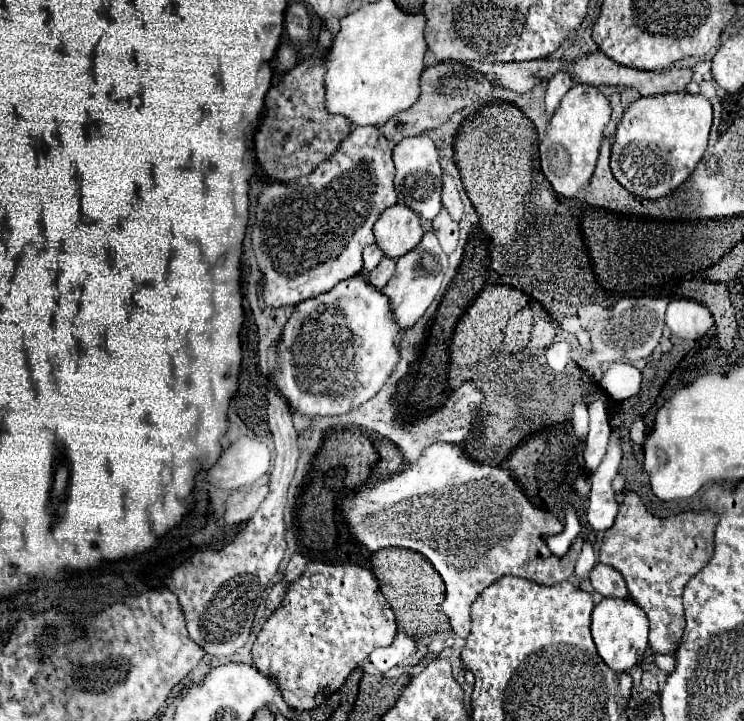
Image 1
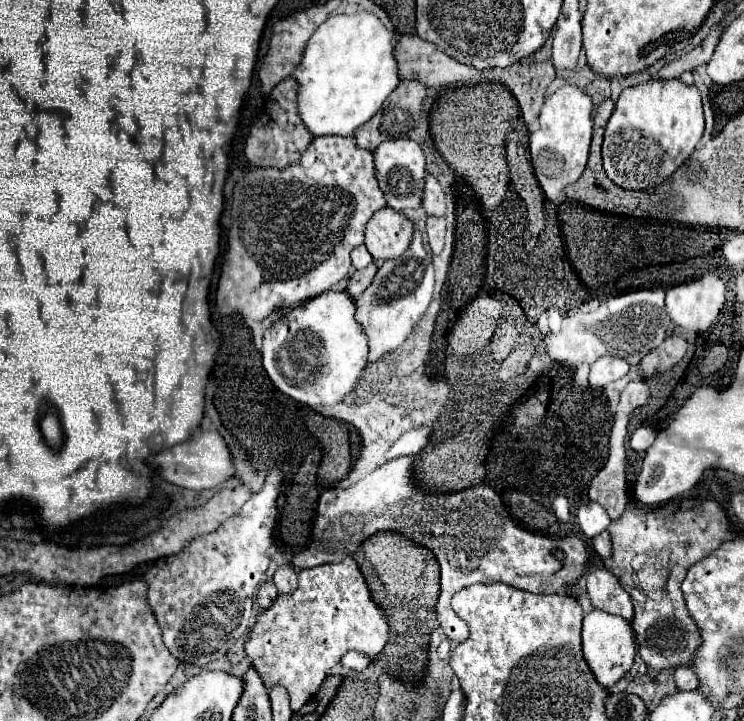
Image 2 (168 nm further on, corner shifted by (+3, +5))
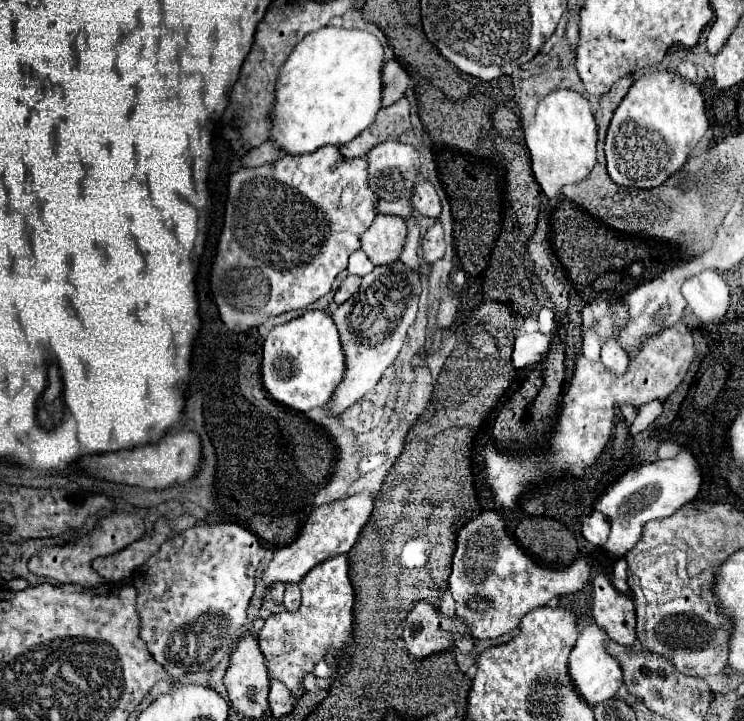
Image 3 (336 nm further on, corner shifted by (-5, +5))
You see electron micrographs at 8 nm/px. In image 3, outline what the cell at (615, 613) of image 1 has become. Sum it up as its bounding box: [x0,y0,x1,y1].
[570,624,624,704]

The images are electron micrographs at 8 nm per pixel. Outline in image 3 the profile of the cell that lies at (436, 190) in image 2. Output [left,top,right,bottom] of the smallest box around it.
[412,178,442,218]

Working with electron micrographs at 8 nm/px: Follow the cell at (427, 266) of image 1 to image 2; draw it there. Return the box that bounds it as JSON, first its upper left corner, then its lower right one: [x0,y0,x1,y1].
[354,230,434,364]

